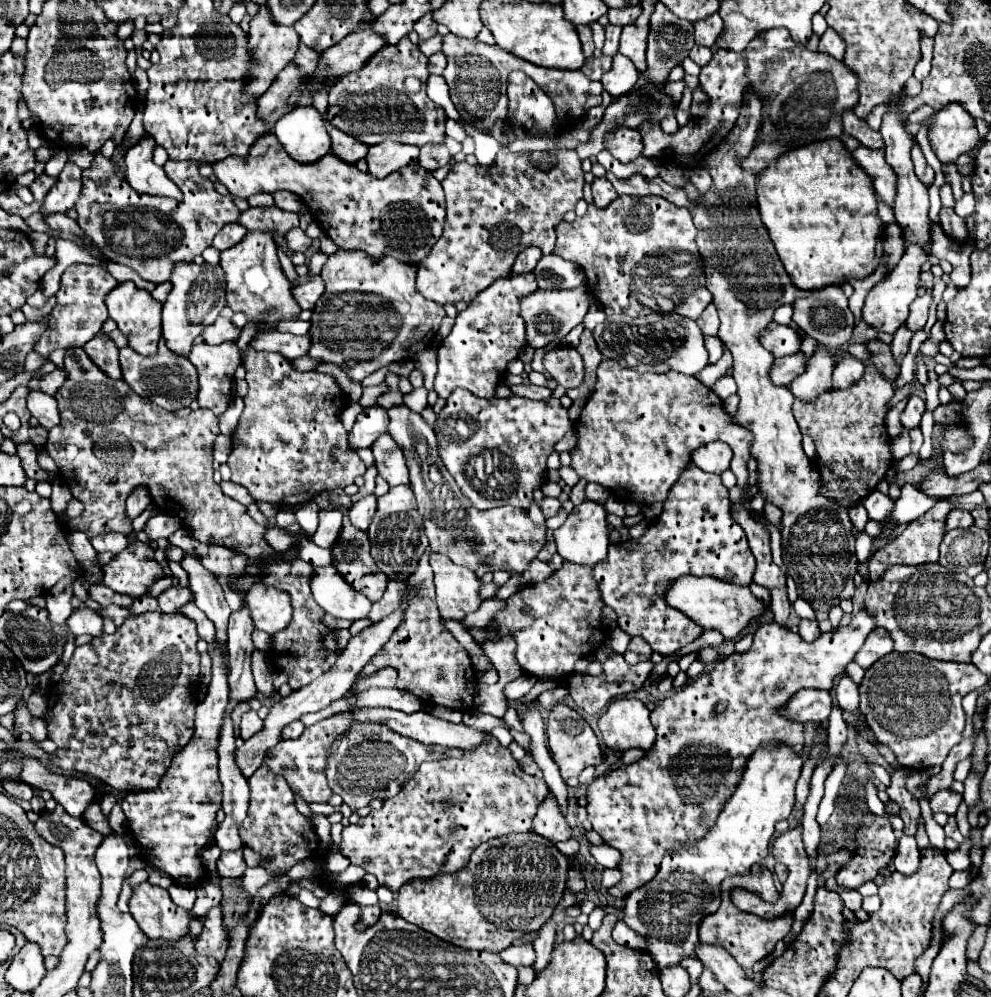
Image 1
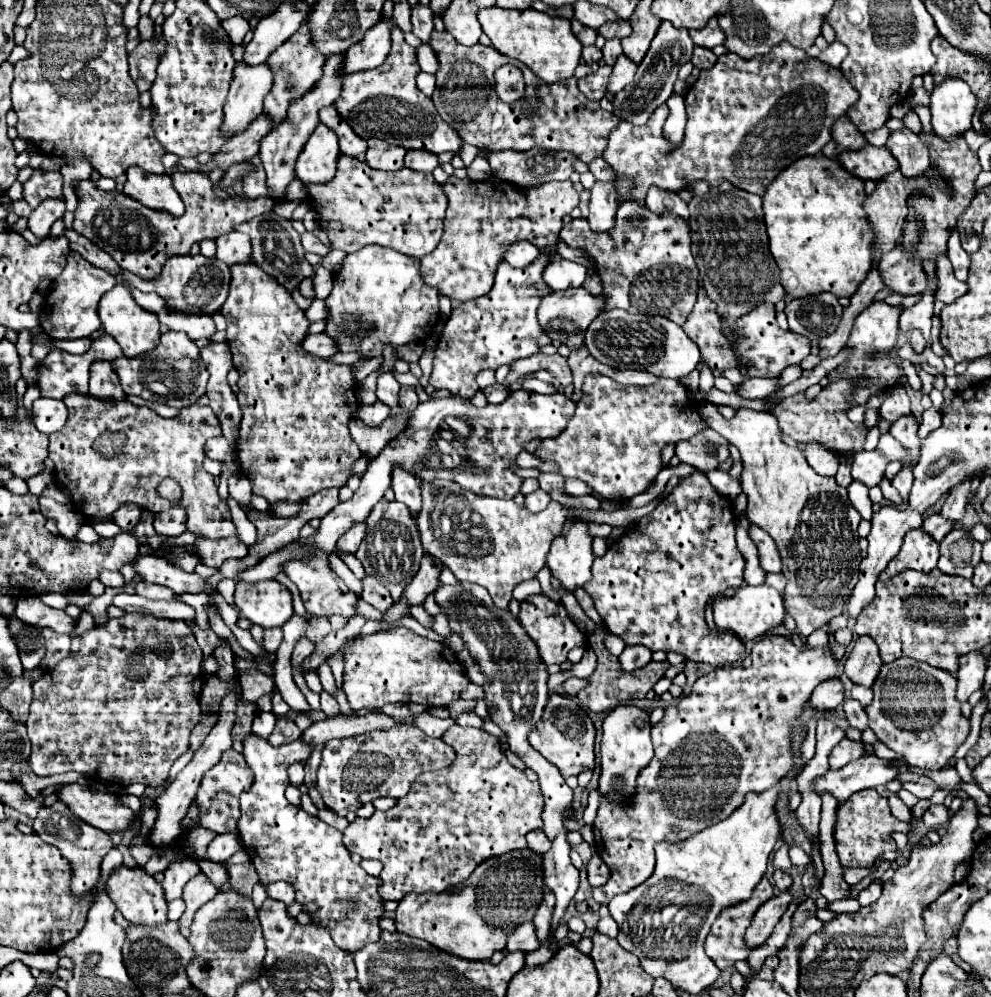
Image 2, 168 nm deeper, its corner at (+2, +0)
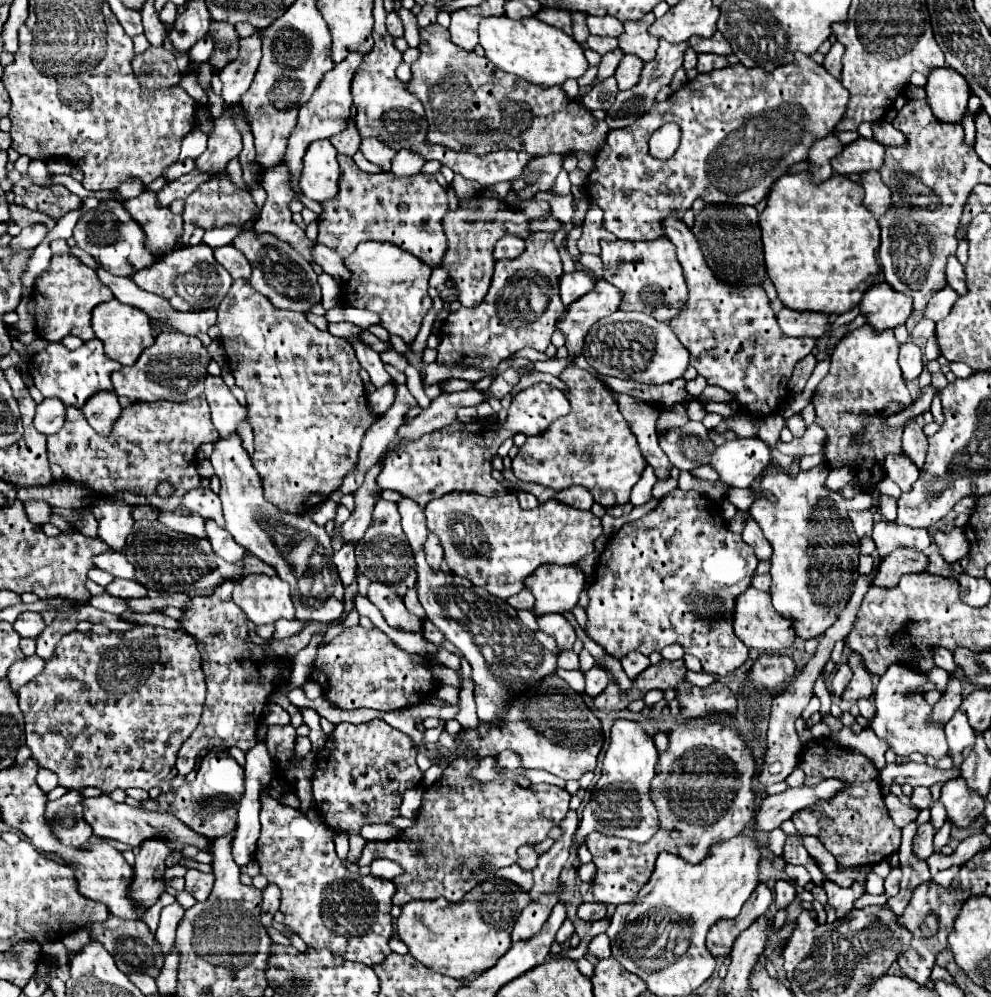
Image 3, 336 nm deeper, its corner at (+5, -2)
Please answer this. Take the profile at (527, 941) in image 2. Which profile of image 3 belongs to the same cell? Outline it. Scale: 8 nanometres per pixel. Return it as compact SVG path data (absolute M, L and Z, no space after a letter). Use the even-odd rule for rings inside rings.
M558 889L556 893L550 893L550 895L542 895L538 901L532 901L518 917L518 923L514 925L512 929L512 943L518 943L518 941L526 941L530 939L532 935L536 935L542 925L546 923L552 907L556 905L556 901L560 899L560 891Z

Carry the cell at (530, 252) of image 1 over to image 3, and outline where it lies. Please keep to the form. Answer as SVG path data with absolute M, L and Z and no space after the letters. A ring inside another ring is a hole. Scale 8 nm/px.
M506 235L502 237L496 247L494 247L494 259L500 261L500 259L516 259L518 255L522 255L522 251L526 249L524 245L526 241L524 239L518 239L514 235Z

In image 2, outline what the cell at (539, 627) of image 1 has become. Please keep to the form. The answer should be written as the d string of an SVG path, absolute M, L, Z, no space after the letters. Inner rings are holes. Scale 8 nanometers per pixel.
M535 595L535 597L529 597L527 601L523 601L519 621L521 621L521 625L525 625L525 631L529 631L529 637L533 637L533 641L537 641L537 647L541 649L541 659L545 661L545 665L551 665L551 663L561 665L561 663L565 663L567 653L573 647L583 647L587 643L585 635L569 619L565 607L553 603L545 595Z

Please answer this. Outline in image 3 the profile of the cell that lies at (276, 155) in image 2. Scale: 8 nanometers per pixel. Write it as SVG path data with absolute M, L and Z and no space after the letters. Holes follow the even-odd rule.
M280 163L278 167L270 167L264 171L262 187L268 193L266 203L262 207L262 213L254 225L258 233L274 233L282 241L290 243L304 259L312 261L310 247L314 245L304 231L292 221L290 213L290 201L296 197L294 187L290 187L290 171L286 171L286 165Z

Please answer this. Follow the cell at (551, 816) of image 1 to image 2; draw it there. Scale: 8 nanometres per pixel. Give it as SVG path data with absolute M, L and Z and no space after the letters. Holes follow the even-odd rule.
M543 831L529 833L529 837L527 837L527 849L531 849L537 855L543 855L543 853L549 851L549 847L551 847L551 843L547 841L547 837L545 837Z

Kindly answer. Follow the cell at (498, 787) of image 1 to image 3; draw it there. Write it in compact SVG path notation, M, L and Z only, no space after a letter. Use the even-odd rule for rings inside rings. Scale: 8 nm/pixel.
M470 751L466 755L456 755L456 759L450 763L450 767L444 771L444 775L424 789L424 805L420 807L420 813L412 827L404 829L398 837L388 841L368 841L362 849L362 855L358 859L358 865L368 865L374 859L390 859L402 867L404 873L396 875L392 883L396 885L396 895L392 899L394 905L402 907L408 901L414 899L438 899L446 897L452 903L462 901L462 897L478 885L476 871L484 873L496 873L512 863L516 863L516 851L520 845L526 843L540 843L548 837L548 831L556 827L568 813L570 793L566 789L560 789L556 785L534 785L534 787L520 787L514 781L490 781L480 783L470 777L470 771L476 769L480 759L474 759Z

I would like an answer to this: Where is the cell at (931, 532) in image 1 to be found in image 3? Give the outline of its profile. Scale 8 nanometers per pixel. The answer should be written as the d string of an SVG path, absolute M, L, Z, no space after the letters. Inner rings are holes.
M900 547L898 551L892 551L878 563L872 585L878 587L894 587L898 585L900 577L904 573L922 573L928 567L928 557L922 551L910 551Z

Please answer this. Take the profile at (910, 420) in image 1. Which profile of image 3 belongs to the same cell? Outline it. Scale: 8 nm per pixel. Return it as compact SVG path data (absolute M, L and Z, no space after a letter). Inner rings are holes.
M902 453L886 455L884 469L886 469L888 477L902 491L910 491L910 487L914 485L914 479L918 479L918 467L914 467L914 463L910 463L910 459L906 459L906 455L902 455Z

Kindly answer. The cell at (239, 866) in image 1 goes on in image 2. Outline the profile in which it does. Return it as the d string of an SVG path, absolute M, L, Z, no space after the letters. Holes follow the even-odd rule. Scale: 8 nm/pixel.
M205 859L197 861L197 865L199 865L201 873L203 873L203 875L205 875L217 889L223 887L223 885L229 881L227 867L225 867L225 865L221 865L221 863L213 863L213 861L205 861Z

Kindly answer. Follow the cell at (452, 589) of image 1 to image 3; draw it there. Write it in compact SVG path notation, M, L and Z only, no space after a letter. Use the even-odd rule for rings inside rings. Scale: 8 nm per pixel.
M408 591L408 593L406 593L406 597L404 597L404 605L406 605L406 609L408 609L412 615L416 615L418 619L424 619L424 617L426 617L424 611L422 611L422 605L418 603L416 591Z

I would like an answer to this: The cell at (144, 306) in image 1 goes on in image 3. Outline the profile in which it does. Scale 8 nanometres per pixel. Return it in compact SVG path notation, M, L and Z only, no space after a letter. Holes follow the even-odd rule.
M118 299L100 303L92 311L92 329L96 337L104 343L104 353L110 359L120 361L122 365L132 365L140 353L154 343L154 331L150 325L150 319L146 319L144 311L138 311L136 307L126 307L124 303L118 303Z

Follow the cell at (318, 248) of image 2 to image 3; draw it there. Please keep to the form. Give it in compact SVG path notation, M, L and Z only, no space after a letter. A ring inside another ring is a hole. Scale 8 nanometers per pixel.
M314 243L312 255L314 255L314 263L320 265L324 273L336 277L336 279L342 281L342 283L350 277L350 271L344 267L342 257L340 257L336 251L330 251L328 247L322 247L320 243Z

